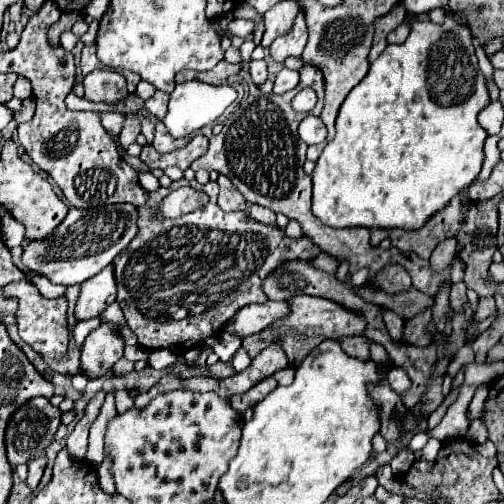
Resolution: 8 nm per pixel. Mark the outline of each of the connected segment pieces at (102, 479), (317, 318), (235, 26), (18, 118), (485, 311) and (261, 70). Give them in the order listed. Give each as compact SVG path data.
M105 458L105 460L103 460L103 464L99 466L97 476L99 476L99 486L103 488L103 492L107 492L107 494L115 494L115 484L113 484L113 480L111 480L109 460L107 460L107 458Z
M295 296L287 302L289 302L289 314L285 318L273 322L271 326L261 330L259 334L247 336L243 340L243 348L253 358L261 350L265 350L271 342L285 342L285 352L287 352L287 358L289 358L289 366L299 368L299 364L311 354L311 350L315 346L319 346L319 342L323 342L327 338L343 338L343 336L355 336L355 334L365 332L363 316L355 316L353 312L343 310L343 306L339 306L339 304L331 304L329 300L319 300L315 296Z
M233 20L227 28L229 34L235 34L235 36L243 36L247 38L249 34L255 32L255 22L253 20Z
M33 97L23 100L22 108L19 111L14 112L14 119L17 122L17 124L25 123L31 120L35 113L35 108L36 105Z
M493 297L480 298L477 306L477 310L474 316L476 322L480 322L488 318L496 309L496 302Z
M255 60L255 62L251 62L251 80L259 86L259 84L263 84L265 80L267 80L267 64L265 64L265 60Z

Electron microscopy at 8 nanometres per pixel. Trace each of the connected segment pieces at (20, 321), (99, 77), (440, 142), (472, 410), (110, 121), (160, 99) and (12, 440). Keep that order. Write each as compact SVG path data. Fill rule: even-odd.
M27 280L21 282L11 282L3 288L3 296L5 298L17 298L19 306L15 312L15 320L17 320L17 328L19 328L19 336L41 356L47 358L61 358L67 352L67 300L65 298L45 298L39 294L39 290L29 284Z
M105 68L105 70L93 70L83 80L85 98L91 102L109 102L115 104L129 96L125 76L117 70Z
M445 18L443 26L437 26L433 22L419 22L411 20L411 34L401 46L387 46L383 54L371 62L369 74L351 90L347 100L343 102L339 116L337 116L337 134L335 138L325 146L323 154L319 156L315 170L311 174L313 178L313 214L331 228L405 228L405 230L419 230L433 214L443 210L453 196L457 196L465 186L469 186L481 172L483 164L483 142L487 138L487 132L479 126L477 114L489 104L489 92L485 88L483 72L479 70L475 50L471 46L471 30L467 26L459 26L455 20Z
M480 385L477 389L471 404L469 405L469 414L468 414L468 421L469 423L474 419L479 419L481 417L481 413L483 410L484 402L488 398L489 389L484 386Z
M99 112L104 129L113 137L119 139L119 135L124 123L123 115L119 113Z
M157 90L153 98L145 100L145 108L147 108L147 112L151 112L151 114L157 116L159 120L163 120L163 116L167 114L167 102L169 102L169 94Z
M31 398L25 404L21 404L13 416L9 418L9 424L5 428L5 450L9 464L27 464L35 456L43 456L47 446L53 442L53 434L57 426L61 424L61 412L55 408L47 398Z

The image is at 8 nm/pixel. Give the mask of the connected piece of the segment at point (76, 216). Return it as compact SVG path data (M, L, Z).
M111 204L99 208L69 208L65 220L41 240L25 240L21 262L39 276L45 276L51 284L73 286L99 274L111 260L127 248L137 232L137 208L131 204Z

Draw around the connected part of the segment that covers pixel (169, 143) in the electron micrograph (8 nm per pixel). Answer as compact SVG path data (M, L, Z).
M161 122L155 126L155 150L157 152L171 152L175 148L183 148L183 144L187 144L189 140L191 140L189 136L173 138Z

